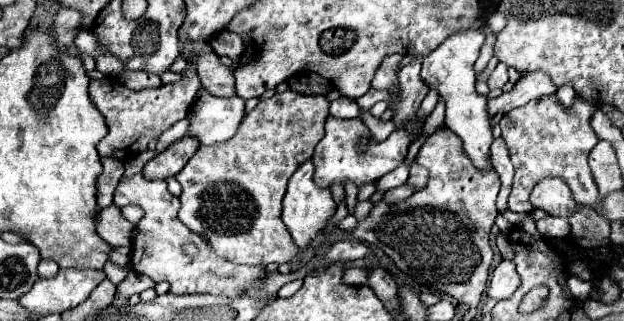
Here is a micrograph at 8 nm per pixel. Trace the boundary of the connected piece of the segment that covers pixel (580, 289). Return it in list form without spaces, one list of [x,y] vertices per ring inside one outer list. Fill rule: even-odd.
[[[569,273],[569,289],[571,289],[571,293],[577,301],[587,301],[589,293],[593,289],[593,283],[591,281],[581,281],[577,275]]]

